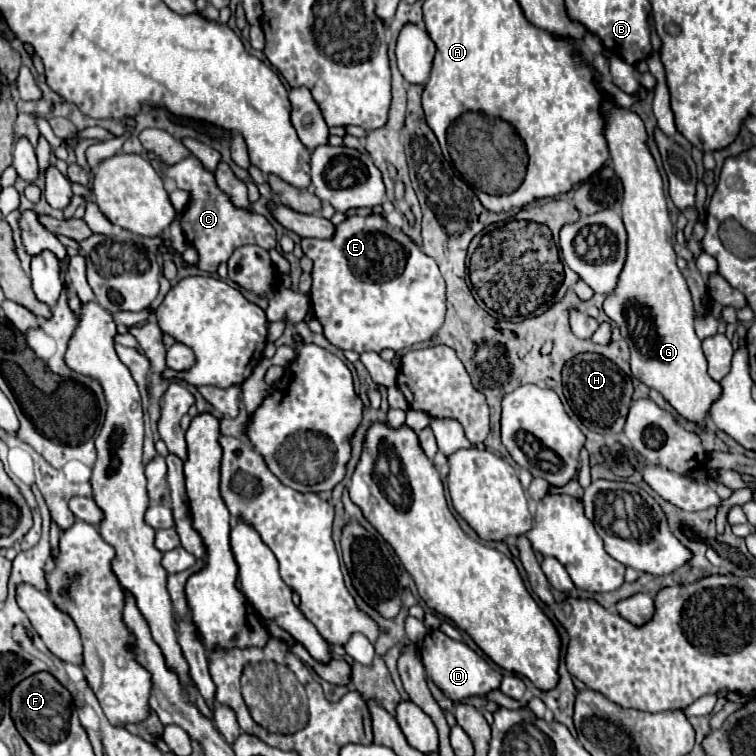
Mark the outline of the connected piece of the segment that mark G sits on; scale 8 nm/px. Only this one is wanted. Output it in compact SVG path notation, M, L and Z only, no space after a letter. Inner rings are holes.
M604 102L602 112L606 116L604 138L610 146L612 166L624 184L622 220L628 232L624 268L602 308L630 346L632 374L658 390L684 418L706 424L708 408L718 398L720 384L708 376L700 338L694 332L694 302L676 266L664 184L646 146L646 128L634 112L616 108L612 102Z

